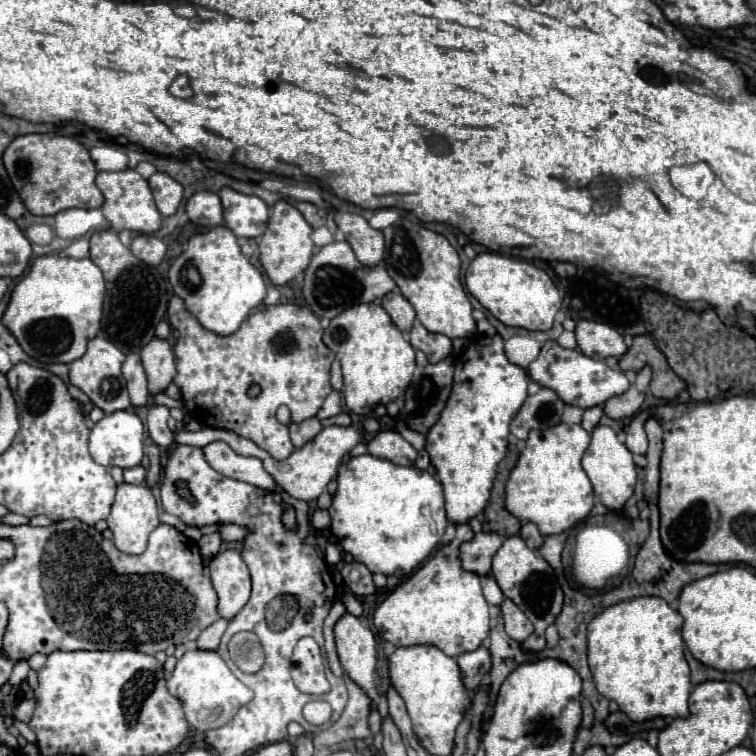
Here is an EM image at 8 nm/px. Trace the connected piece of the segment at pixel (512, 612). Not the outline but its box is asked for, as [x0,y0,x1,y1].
[502,599,534,643]

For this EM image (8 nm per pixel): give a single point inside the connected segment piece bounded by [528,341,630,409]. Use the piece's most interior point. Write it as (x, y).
(583, 381)

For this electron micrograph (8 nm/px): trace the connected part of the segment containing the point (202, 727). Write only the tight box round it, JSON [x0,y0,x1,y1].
[168,649,252,733]

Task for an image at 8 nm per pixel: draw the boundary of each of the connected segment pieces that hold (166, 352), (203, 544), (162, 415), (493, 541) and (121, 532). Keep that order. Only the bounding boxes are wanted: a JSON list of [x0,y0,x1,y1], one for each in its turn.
[[140,339,176,395],[198,533,220,559],[148,405,174,449],[460,533,504,575],[108,483,160,555]]

